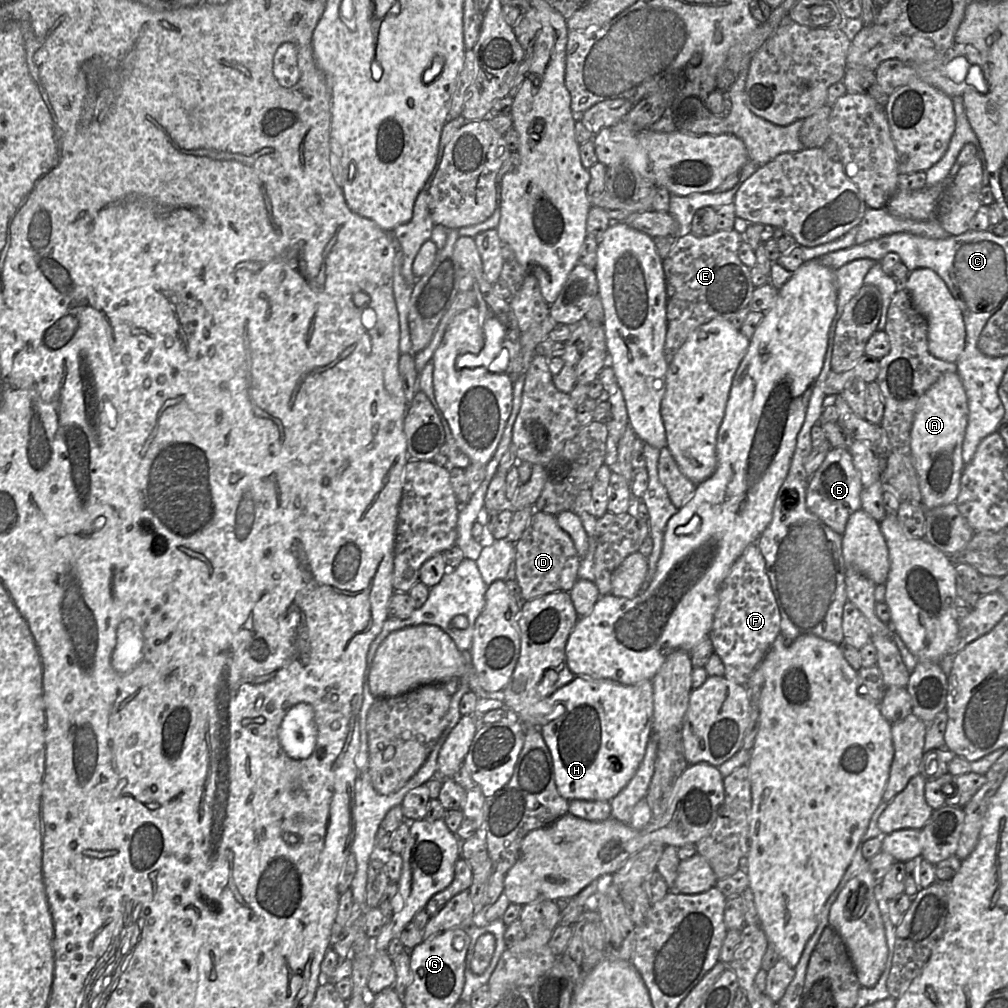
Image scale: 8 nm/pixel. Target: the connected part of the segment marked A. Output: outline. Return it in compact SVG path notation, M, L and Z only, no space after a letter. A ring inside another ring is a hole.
M942 375L919 399L911 430L911 452L922 506L930 510L955 503L965 464L962 445L968 423L968 403L959 375Z

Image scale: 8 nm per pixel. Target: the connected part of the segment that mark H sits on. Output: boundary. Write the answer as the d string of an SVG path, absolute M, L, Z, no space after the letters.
M575 676L570 683L538 702L536 712L549 714L557 705L562 705L564 712L539 730L552 756L559 794L567 801L611 801L632 779L644 758L652 734L652 680L623 685L611 680Z

